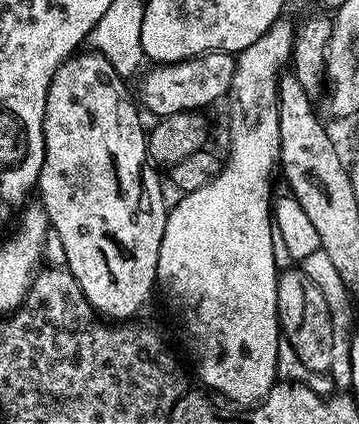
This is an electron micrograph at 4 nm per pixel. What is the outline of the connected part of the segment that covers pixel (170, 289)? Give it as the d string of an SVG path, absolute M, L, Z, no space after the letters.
M281 17L254 41L254 45L247 47L245 51L236 55L236 68L234 69L234 81L230 92L232 99L232 112L228 115L228 161L221 166L220 174L214 176L211 182L204 187L194 189L188 194L181 194L177 203L171 204L166 229L162 233L162 245L158 249L158 269L156 270L156 281L159 290L164 290L164 295L168 298L168 303L172 306L172 311L176 314L178 322L184 326L184 335L188 338L188 351L192 354L192 359L196 362L196 375L209 387L209 392L217 396L225 395L228 400L236 405L252 405L264 398L273 383L277 382L276 361L278 357L278 345L282 341L280 329L280 318L276 316L276 281L278 270L274 265L273 246L271 245L271 233L274 228L273 220L270 218L272 210L274 191L272 191L272 170L275 172L278 167L280 157L280 76L289 66L292 57L292 42L296 32L294 23L287 17Z

